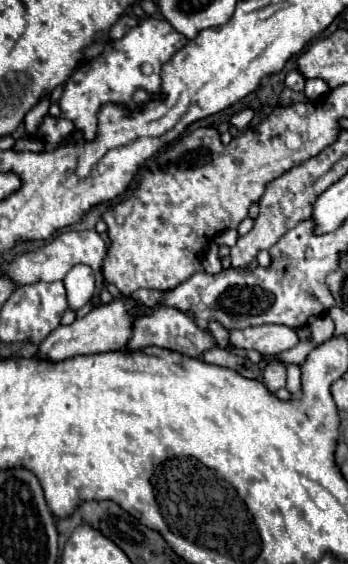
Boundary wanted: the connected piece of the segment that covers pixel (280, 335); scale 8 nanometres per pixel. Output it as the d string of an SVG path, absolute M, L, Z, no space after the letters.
M258 325L240 331L230 331L230 341L234 347L256 349L262 355L272 355L292 349L300 341L300 337L294 327Z

